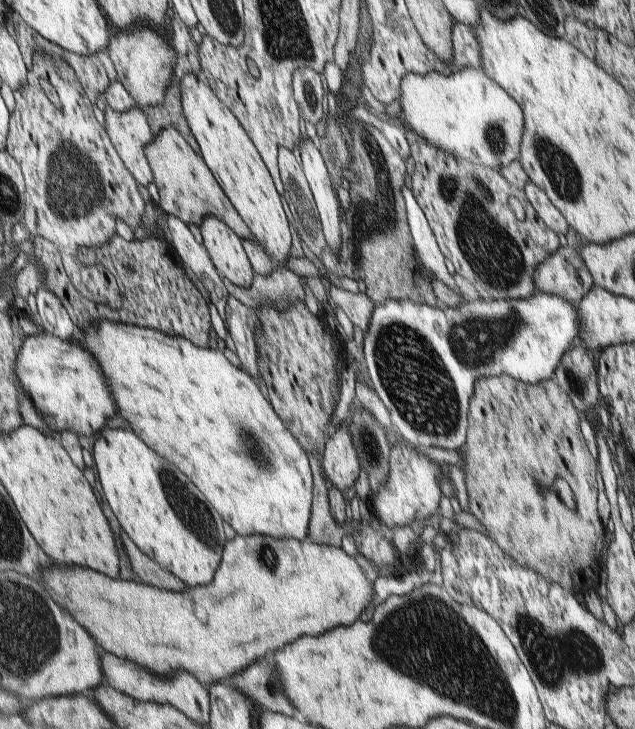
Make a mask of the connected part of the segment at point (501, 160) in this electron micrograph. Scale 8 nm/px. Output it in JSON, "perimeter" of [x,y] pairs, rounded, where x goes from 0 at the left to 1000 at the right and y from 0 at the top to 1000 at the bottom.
{"perimeter":[[[737,91],[704,104],[646,100],[633,108],[627,139],[631,147],[625,159],[628,174],[643,176],[696,209],[737,217],[765,230],[775,228],[783,235],[787,228],[817,219],[825,173],[822,148],[792,119],[769,107],[759,91]]]}

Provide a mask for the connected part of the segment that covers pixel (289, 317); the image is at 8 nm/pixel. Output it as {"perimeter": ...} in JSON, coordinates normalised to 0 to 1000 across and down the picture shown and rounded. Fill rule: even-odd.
{"perimeter":[[[477,409],[450,417],[446,425],[435,425],[428,420],[413,420],[402,428],[406,435],[406,453],[403,453],[403,475],[406,475],[406,505],[416,520],[425,554],[450,580],[454,590],[471,606],[485,616],[485,623],[498,623],[501,631],[507,631],[510,616],[517,606],[517,579],[520,571],[529,568],[534,560],[532,549],[532,510],[529,510],[529,480],[526,480],[526,464],[523,464],[523,447],[510,447],[510,442],[488,431],[488,425],[479,420]]]}

